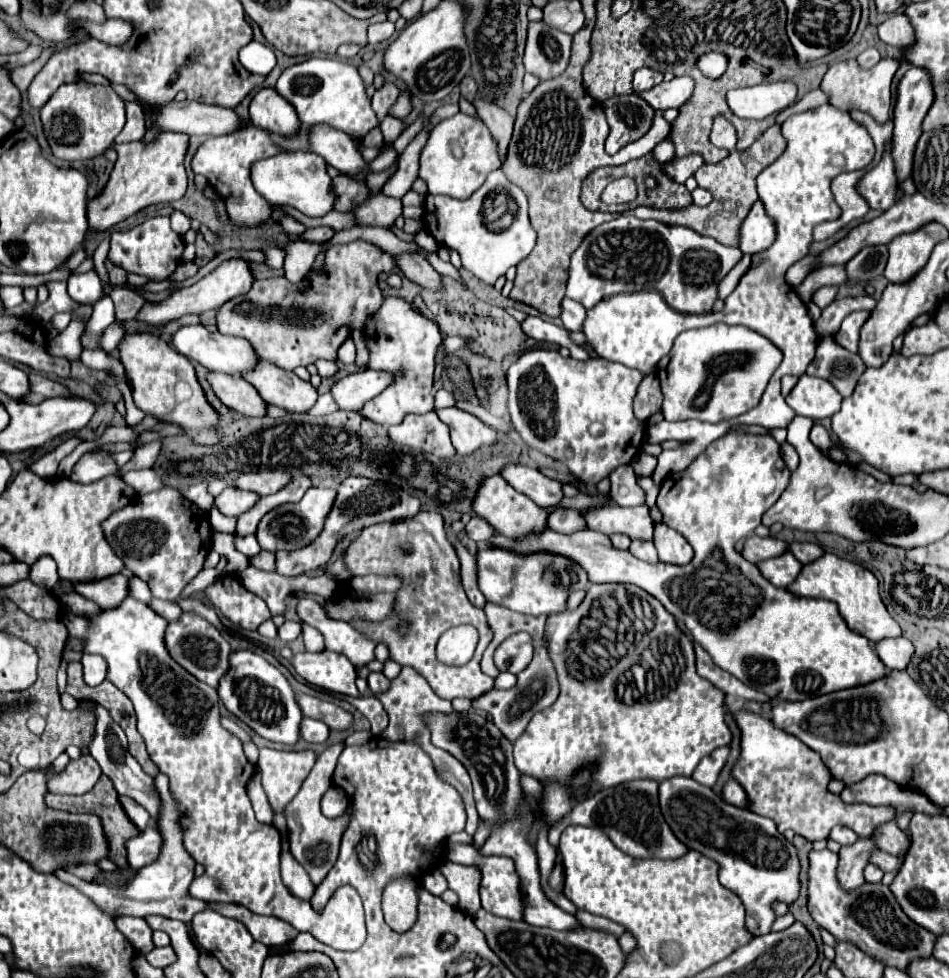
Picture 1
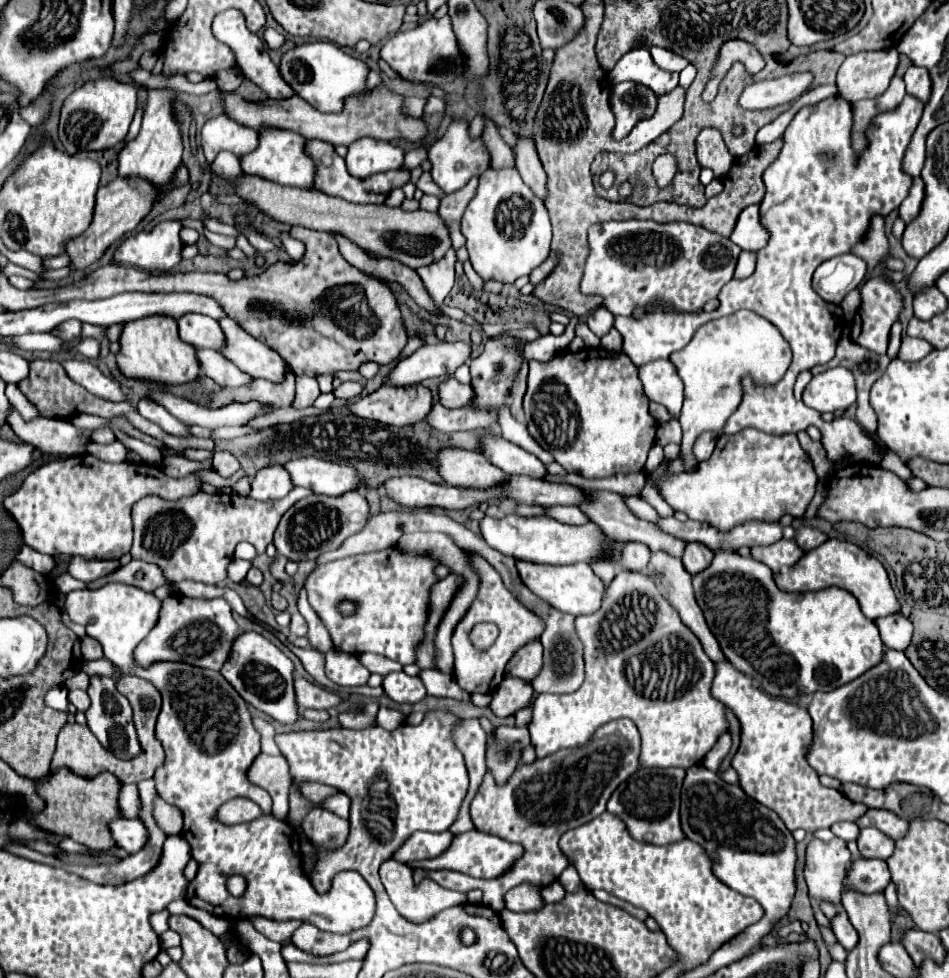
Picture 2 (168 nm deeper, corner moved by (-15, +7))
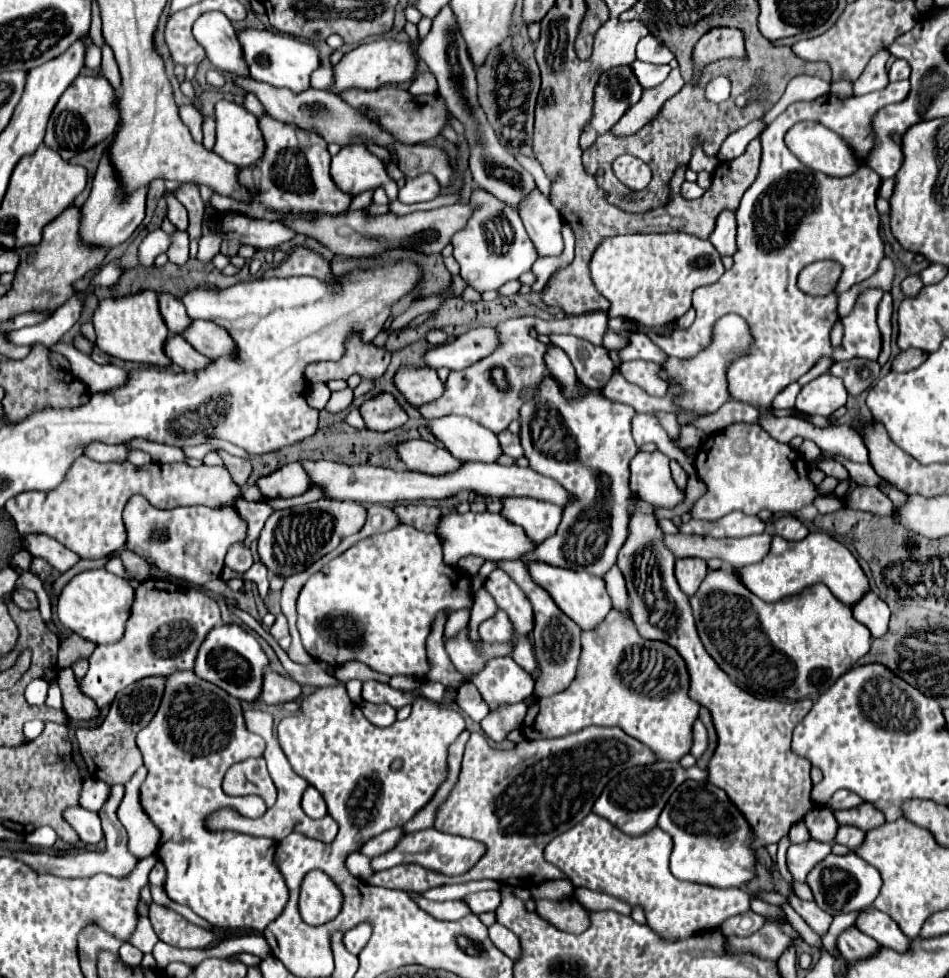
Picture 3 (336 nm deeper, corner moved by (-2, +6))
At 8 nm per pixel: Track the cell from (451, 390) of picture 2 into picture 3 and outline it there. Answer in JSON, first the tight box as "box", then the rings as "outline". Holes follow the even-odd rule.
{"box":[393,367,443,405],"outline":[[[399,367],[393,377],[393,385],[411,405],[423,405],[443,395],[443,381],[437,377],[435,369],[427,367]]]}

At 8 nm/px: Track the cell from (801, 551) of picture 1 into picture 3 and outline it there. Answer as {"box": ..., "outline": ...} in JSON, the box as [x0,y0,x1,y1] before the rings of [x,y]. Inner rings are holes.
{"box":[773,515,809,541],"outline":[[[783,515],[783,517],[775,519],[773,527],[775,527],[775,535],[779,535],[787,541],[801,541],[809,535],[809,529],[793,515]]]}

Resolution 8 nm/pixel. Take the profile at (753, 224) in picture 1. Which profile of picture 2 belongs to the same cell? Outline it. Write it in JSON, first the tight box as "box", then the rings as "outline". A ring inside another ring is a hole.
{"box":[730,204,770,252],"outline":[[[754,204],[754,206],[748,206],[742,210],[730,238],[742,250],[752,250],[752,252],[762,250],[768,244],[770,232],[760,222],[760,204]]]}

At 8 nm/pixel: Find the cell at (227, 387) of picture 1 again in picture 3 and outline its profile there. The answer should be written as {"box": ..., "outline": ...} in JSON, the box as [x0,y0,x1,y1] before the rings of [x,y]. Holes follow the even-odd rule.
{"box":[165,333,207,371],"outline":[[[169,333],[167,343],[165,343],[165,355],[177,363],[181,369],[191,369],[191,371],[199,371],[203,369],[203,365],[207,365],[207,357],[197,353],[187,341],[183,341],[183,337],[177,337],[173,333]]]}

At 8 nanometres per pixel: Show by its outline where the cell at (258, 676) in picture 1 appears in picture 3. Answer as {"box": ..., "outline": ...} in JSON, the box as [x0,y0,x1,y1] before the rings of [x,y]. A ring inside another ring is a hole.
{"box":[195,623,267,701],"outline":[[[235,623],[217,625],[209,631],[205,641],[199,647],[197,659],[195,659],[195,675],[215,683],[229,695],[241,699],[241,701],[255,701],[259,697],[259,687],[263,683],[263,669],[267,667],[267,655],[263,653],[257,639],[241,629]]]}

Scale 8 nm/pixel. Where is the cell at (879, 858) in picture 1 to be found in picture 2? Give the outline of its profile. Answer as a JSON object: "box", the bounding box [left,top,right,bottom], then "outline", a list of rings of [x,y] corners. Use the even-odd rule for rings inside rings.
{"box":[858,828,894,860],"outline":[[[864,828],[858,836],[858,848],[864,858],[888,860],[894,854],[894,842],[876,828]]]}

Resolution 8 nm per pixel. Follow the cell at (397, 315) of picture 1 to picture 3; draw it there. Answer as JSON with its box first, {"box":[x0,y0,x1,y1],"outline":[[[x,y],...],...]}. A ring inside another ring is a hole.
{"box":[361,393,407,433],"outline":[[[381,393],[365,401],[361,407],[361,415],[367,423],[367,429],[381,433],[399,429],[407,421],[407,413],[399,407],[395,397],[389,393]]]}

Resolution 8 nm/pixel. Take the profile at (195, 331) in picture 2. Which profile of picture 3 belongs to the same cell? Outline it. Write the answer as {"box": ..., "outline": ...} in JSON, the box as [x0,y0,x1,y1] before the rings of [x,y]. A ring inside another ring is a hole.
{"box":[159,293,191,333],"outline":[[[161,293],[159,295],[159,311],[161,311],[161,315],[165,319],[165,325],[171,333],[181,333],[191,323],[191,319],[185,313],[183,303],[171,293]]]}

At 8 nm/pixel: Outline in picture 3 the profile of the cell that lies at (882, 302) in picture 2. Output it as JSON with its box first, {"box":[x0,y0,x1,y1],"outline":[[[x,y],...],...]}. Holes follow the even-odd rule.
{"box":[649,81,909,463],"outline":[[[895,81],[895,83],[889,83],[885,89],[867,93],[863,97],[853,95],[847,99],[839,99],[833,93],[827,93],[827,95],[817,97],[813,101],[801,101],[801,103],[789,105],[785,109],[785,113],[781,113],[759,135],[761,149],[763,149],[761,169],[759,169],[755,183],[747,189],[747,193],[741,199],[739,209],[737,209],[737,253],[733,255],[733,267],[723,273],[719,283],[699,287],[693,293],[693,309],[697,311],[697,317],[689,329],[673,331],[663,341],[659,341],[659,335],[649,333],[653,343],[659,345],[669,357],[691,359],[697,353],[701,353],[703,349],[707,349],[707,345],[711,343],[711,337],[713,337],[713,325],[719,317],[723,317],[727,313],[741,315],[749,325],[751,345],[749,345],[745,355],[737,357],[727,367],[727,383],[729,383],[731,397],[741,401],[741,403],[749,403],[749,405],[757,407],[763,415],[759,425],[767,433],[771,433],[773,439],[777,439],[781,443],[789,443],[793,437],[801,435],[803,439],[815,441],[823,449],[825,455],[839,453],[839,455],[845,455],[847,459],[859,461],[859,463],[867,463],[867,447],[863,445],[863,439],[859,435],[855,435],[855,431],[849,425],[833,425],[833,427],[821,429],[821,427],[815,427],[815,425],[801,421],[801,419],[791,419],[791,417],[777,419],[769,413],[769,407],[771,407],[773,397],[781,389],[785,389],[787,385],[797,381],[801,375],[805,375],[817,363],[817,359],[823,355],[831,355],[831,357],[835,357],[835,361],[847,361],[847,359],[855,359],[855,357],[865,357],[865,359],[877,361],[877,357],[881,353],[881,333],[879,333],[876,321],[878,305],[883,298],[881,289],[869,289],[859,297],[855,309],[847,317],[843,317],[843,343],[839,347],[831,345],[831,329],[837,321],[841,321],[841,317],[837,313],[837,297],[843,291],[851,289],[853,285],[875,275],[881,259],[885,257],[885,253],[883,253],[885,245],[883,245],[883,239],[879,237],[879,213],[875,209],[875,199],[879,193],[881,177],[877,173],[871,173],[869,169],[865,169],[863,173],[853,173],[851,177],[829,177],[823,173],[811,173],[811,169],[801,165],[795,159],[795,155],[787,149],[783,137],[795,123],[809,119],[809,121],[819,121],[819,123],[827,125],[829,129],[833,129],[835,133],[839,133],[843,137],[849,135],[847,139],[851,139],[851,147],[855,147],[855,151],[859,151],[859,153],[867,153],[867,149],[871,149],[871,125],[867,125],[867,121],[871,121],[873,115],[877,113],[877,109],[885,107],[887,103],[903,101],[903,97],[907,93],[909,93],[909,81]],[[861,111],[875,111],[875,113],[861,113]],[[859,115],[861,115],[861,125],[859,123],[851,125],[851,119],[859,119]],[[823,259],[831,259],[831,261],[841,263],[843,273],[847,275],[847,281],[839,281],[835,291],[829,293],[827,297],[813,297],[813,295],[803,293],[797,287],[799,271],[803,267],[807,267],[809,263],[823,261]]]}

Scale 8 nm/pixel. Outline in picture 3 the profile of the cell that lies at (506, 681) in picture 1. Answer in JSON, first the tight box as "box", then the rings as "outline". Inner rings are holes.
{"box":[481,705,527,741],"outline":[[[507,705],[507,709],[499,709],[499,713],[489,713],[483,721],[481,727],[487,737],[493,741],[503,741],[509,731],[519,729],[523,723],[523,717],[527,713],[527,705]]]}

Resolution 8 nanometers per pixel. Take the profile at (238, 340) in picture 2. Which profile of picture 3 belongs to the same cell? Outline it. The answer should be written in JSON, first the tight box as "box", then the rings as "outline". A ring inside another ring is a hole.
{"box":[181,319,235,357],"outline":[[[203,319],[191,321],[191,325],[181,333],[181,337],[191,343],[193,349],[197,349],[205,357],[221,357],[235,353],[235,343],[231,341],[229,333],[225,329],[219,329],[219,325]]]}

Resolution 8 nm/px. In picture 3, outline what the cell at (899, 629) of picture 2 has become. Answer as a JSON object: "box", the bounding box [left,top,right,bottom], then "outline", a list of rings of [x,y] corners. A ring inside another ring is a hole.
{"box":[851,591,889,637],"outline":[[[867,591],[851,609],[853,609],[853,617],[859,623],[863,623],[873,637],[881,637],[883,633],[887,633],[889,607],[873,591]]]}

